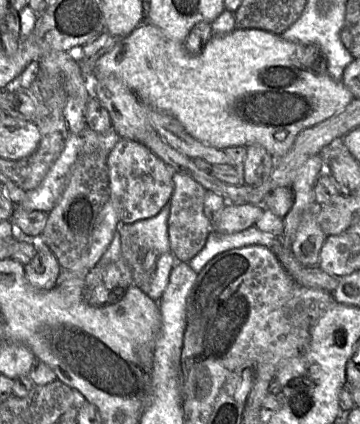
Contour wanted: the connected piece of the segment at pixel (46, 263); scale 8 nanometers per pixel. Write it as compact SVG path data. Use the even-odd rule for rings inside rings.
M40 237L35 256L25 266L27 282L37 289L52 289L56 285L60 270L57 257Z

